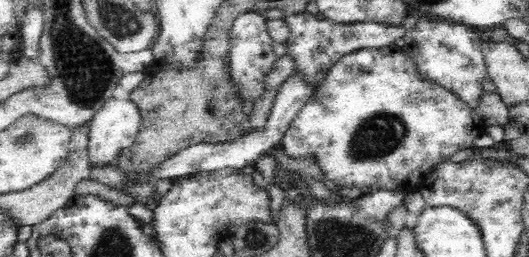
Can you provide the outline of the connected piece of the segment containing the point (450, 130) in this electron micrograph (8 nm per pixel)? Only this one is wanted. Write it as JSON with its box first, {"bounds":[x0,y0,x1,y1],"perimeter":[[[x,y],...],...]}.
{"bounds":[281,44,487,199],"perimeter":[[[389,44],[359,48],[341,57],[301,106],[281,142],[290,157],[314,155],[325,172],[323,183],[345,199],[359,199],[384,189],[417,189],[433,165],[472,146],[473,139],[486,133],[487,127],[475,106],[441,82],[421,76],[411,53]]]}

